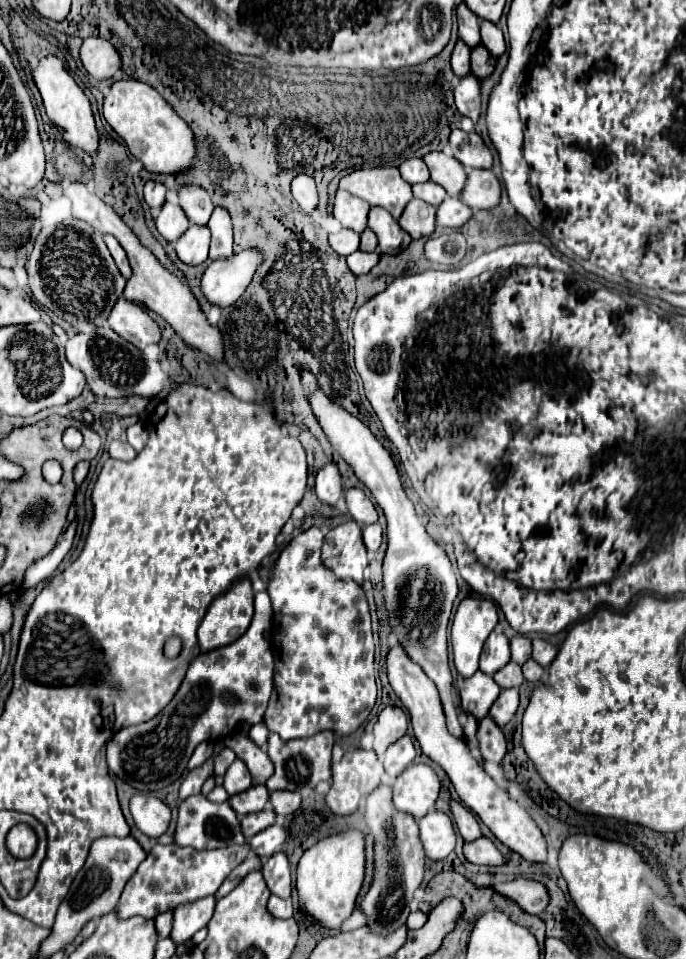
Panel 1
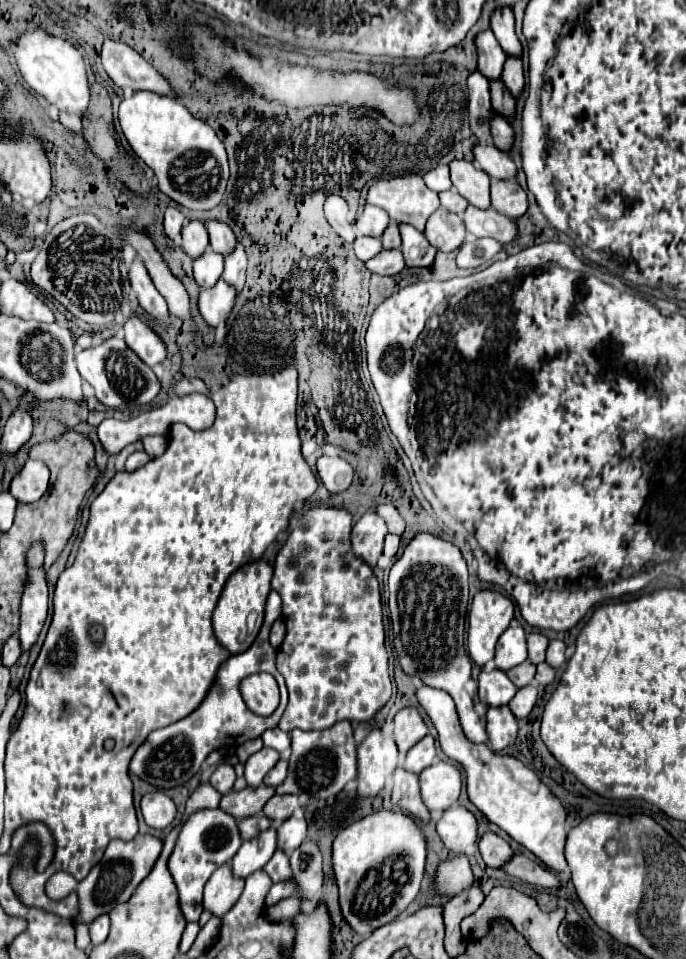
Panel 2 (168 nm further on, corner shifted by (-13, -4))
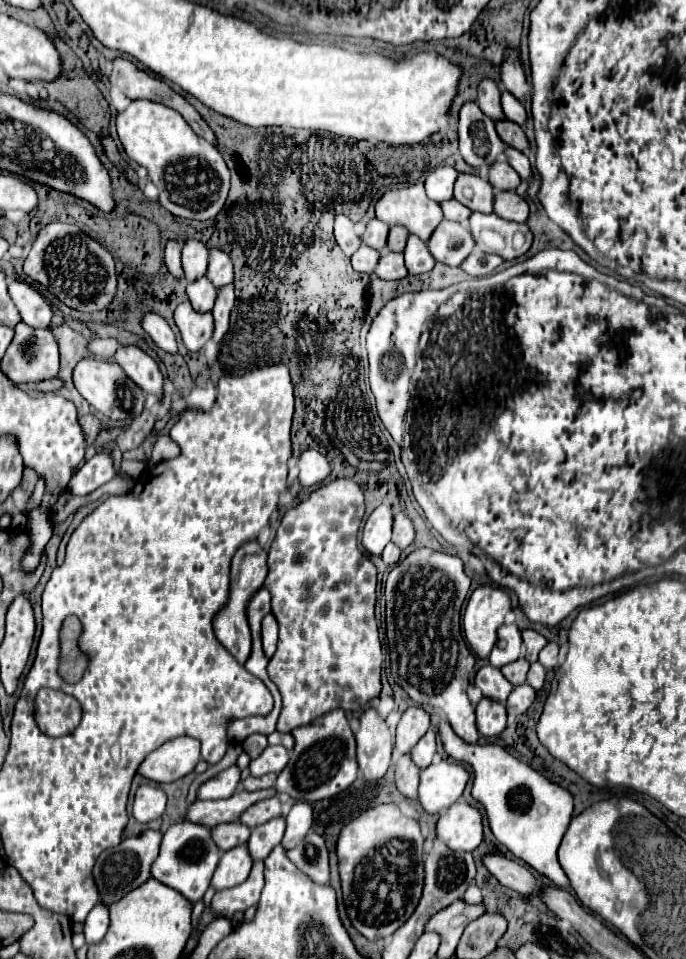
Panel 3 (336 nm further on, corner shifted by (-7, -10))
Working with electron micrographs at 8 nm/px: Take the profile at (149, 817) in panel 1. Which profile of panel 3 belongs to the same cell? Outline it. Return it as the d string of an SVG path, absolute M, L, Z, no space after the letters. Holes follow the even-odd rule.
M152 785L138 787L134 795L134 807L132 807L136 821L150 823L154 819L160 819L164 813L164 807L166 807L166 793L162 789Z

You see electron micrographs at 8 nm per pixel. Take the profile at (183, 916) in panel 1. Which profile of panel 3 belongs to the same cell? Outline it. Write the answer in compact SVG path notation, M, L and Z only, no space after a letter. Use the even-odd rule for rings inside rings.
M246 845L234 847L222 855L210 885L216 891L232 889L232 887L244 883L244 879L248 879L250 867L252 867L252 859L248 855L248 847Z

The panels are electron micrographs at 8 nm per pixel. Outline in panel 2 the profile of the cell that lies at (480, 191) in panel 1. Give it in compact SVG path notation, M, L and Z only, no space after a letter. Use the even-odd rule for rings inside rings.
M492 181L492 207L512 219L518 219L528 209L526 191L516 181Z

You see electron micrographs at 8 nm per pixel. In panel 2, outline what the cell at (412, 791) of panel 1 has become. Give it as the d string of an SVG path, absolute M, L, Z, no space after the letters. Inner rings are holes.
M436 761L420 773L422 799L430 811L446 811L460 797L462 775L448 761Z

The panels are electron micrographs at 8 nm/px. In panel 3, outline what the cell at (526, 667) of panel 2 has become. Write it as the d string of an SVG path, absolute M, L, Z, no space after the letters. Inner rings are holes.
M520 657L518 661L508 663L506 667L502 667L502 673L504 673L504 675L506 675L506 679L516 687L516 685L522 685L522 683L526 681L528 667L530 667L530 663L528 663L524 657Z

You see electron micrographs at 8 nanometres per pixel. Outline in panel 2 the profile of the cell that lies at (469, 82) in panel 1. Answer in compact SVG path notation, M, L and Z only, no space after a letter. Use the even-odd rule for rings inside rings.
M494 113L494 121L492 121L492 137L494 137L494 145L502 151L510 151L514 145L514 131L510 127L510 123Z

